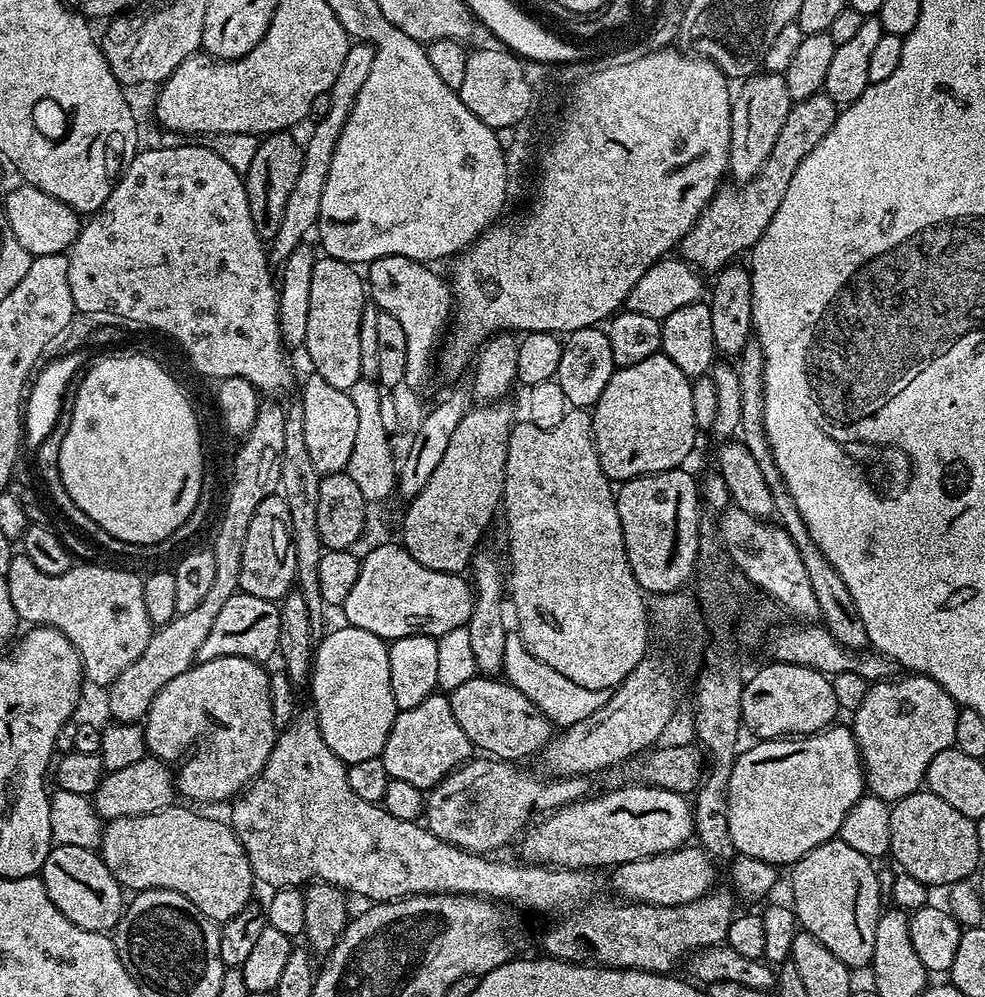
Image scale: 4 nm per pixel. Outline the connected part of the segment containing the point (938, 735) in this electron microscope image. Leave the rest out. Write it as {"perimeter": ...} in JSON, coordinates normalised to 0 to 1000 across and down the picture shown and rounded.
{"perimeter":[[[915,676],[884,687],[863,729],[877,765],[877,785],[884,797],[903,804],[920,800],[939,789],[938,777],[948,756],[968,749],[975,710],[943,678]]]}

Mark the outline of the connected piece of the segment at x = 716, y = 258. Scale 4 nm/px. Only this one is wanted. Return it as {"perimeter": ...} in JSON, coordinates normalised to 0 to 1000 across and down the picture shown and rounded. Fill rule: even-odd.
{"perimeter":[[[835,90],[822,98],[807,101],[772,173],[750,187],[735,187],[726,193],[707,225],[690,240],[689,256],[712,274],[726,275],[744,264],[750,258],[747,257],[750,253],[762,251],[770,239],[774,239],[778,227],[782,227],[782,219],[790,215],[790,207],[794,207],[794,199],[802,187],[802,179],[806,179],[806,171],[810,171],[814,158],[818,158],[818,154],[822,154],[822,150],[826,150],[826,146],[839,138],[850,115],[851,106]]]}

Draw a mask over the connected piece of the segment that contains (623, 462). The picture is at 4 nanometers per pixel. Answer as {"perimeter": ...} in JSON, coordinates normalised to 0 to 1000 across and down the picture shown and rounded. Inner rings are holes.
{"perimeter":[[[667,355],[660,359],[652,359],[652,363],[644,363],[644,367],[626,369],[619,383],[615,383],[611,399],[607,399],[599,413],[607,463],[618,481],[642,481],[645,477],[675,473],[695,464],[693,461],[702,455],[703,448],[707,445],[707,437],[709,438],[702,394],[703,381],[696,375],[692,375],[692,371],[688,371],[688,367],[684,367],[684,363],[680,363],[676,356]]]}

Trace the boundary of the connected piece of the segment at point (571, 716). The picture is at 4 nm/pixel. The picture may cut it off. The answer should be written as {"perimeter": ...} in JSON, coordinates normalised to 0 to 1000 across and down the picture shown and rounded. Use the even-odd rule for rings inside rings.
{"perimeter":[[[517,636],[514,640],[510,674],[516,685],[530,692],[530,696],[534,696],[534,700],[538,700],[538,704],[542,704],[546,712],[550,712],[550,716],[554,716],[554,720],[564,728],[576,728],[584,722],[599,720],[599,716],[603,716],[607,708],[615,708],[619,697],[618,692],[595,692],[595,688],[579,684],[579,680],[566,676],[566,672],[558,672],[558,668],[554,668],[534,652],[532,642],[526,636]]]}

